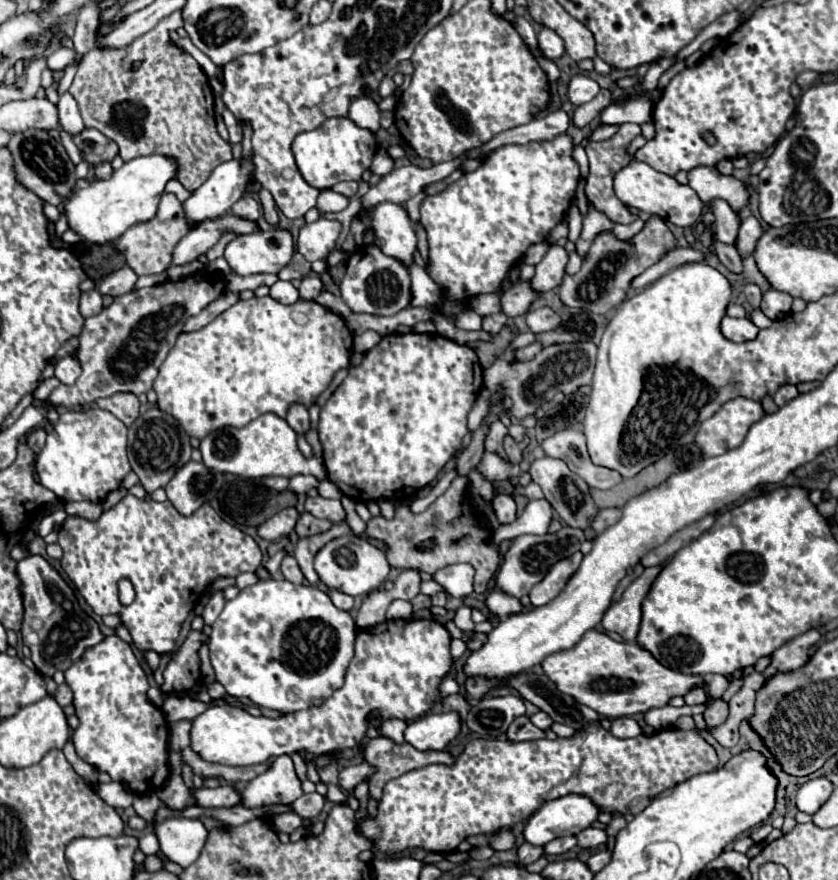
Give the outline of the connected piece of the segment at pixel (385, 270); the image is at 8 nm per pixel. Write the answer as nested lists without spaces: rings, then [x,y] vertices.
[[[365,244],[357,248],[347,260],[345,278],[339,284],[341,298],[353,312],[367,312],[375,316],[393,316],[409,306],[411,282],[409,268],[397,258],[385,256],[377,246]]]

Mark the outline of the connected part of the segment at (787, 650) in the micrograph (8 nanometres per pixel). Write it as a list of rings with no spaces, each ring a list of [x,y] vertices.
[[[817,628],[807,630],[805,634],[785,642],[779,650],[773,652],[771,666],[765,670],[765,676],[771,678],[775,672],[791,672],[803,666],[809,660],[809,648],[821,638],[821,632]]]

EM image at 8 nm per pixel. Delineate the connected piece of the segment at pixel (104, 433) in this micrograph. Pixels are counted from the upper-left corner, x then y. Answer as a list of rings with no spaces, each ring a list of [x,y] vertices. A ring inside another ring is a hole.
[[[97,406],[87,410],[69,410],[63,412],[53,426],[53,430],[47,434],[45,448],[37,454],[37,478],[39,482],[53,490],[61,500],[89,500],[89,502],[101,502],[111,490],[119,488],[119,482],[125,478],[125,474],[131,470],[127,460],[127,426],[117,420],[107,410],[101,410]]]

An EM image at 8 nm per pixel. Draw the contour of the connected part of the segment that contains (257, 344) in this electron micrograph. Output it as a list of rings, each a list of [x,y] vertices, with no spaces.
[[[269,296],[239,300],[205,328],[179,334],[177,344],[161,364],[153,390],[157,392],[157,404],[161,412],[171,414],[189,436],[203,438],[223,426],[247,426],[265,412],[273,412],[285,418],[287,408],[295,402],[309,408],[315,404],[317,396],[327,390],[335,372],[349,366],[351,352],[353,334],[345,320],[315,300],[299,298],[289,306]]]

